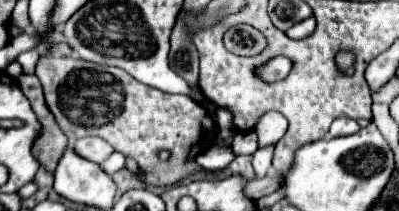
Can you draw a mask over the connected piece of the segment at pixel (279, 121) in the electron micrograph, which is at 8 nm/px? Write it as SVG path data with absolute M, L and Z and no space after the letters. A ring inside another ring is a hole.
M269 111L267 115L263 115L263 119L259 121L259 127L255 129L255 133L259 135L259 147L267 147L267 145L275 145L285 133L287 133L287 119L275 111Z

